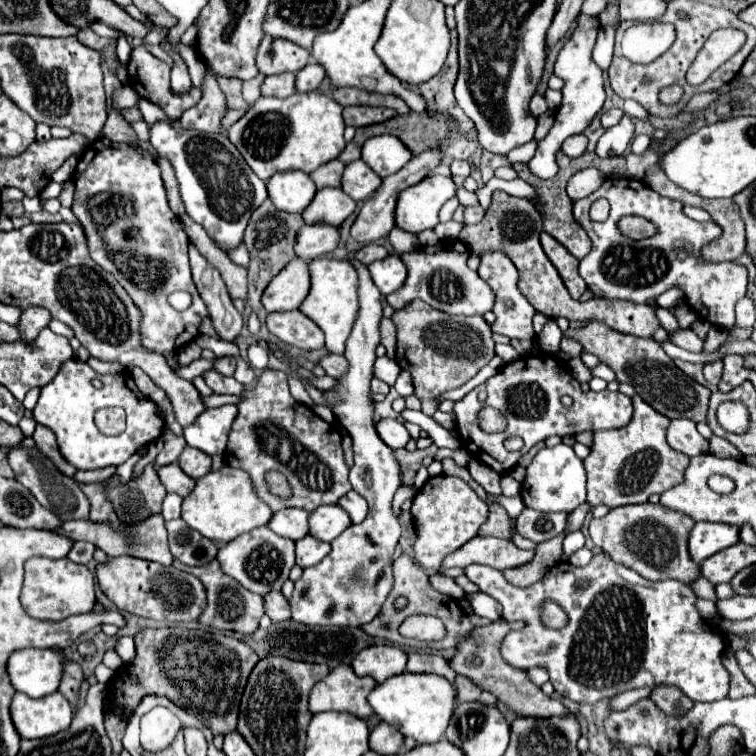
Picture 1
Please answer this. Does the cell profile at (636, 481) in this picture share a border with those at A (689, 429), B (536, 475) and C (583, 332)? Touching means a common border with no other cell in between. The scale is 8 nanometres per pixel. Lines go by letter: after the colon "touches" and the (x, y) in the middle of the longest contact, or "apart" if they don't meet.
A: touches (671, 445)
B: touches (585, 480)
C: touches (652, 406)

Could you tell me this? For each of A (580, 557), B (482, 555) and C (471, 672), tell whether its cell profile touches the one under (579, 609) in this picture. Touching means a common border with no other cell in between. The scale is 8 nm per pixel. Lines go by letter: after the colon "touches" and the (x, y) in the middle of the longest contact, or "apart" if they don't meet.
A: touches (581, 566)
B: touches (484, 565)
C: touches (505, 659)

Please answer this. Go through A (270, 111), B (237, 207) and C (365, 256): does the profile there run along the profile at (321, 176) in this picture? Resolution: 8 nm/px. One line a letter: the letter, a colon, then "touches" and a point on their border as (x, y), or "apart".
A: touches (322, 164)
B: apart
C: apart

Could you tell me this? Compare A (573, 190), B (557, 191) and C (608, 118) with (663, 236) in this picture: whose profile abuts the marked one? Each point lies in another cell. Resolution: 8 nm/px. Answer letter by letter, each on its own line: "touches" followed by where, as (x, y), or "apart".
A: touches (593, 191)
B: touches (584, 230)
C: apart

